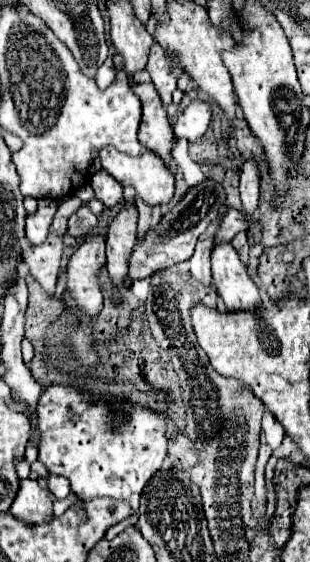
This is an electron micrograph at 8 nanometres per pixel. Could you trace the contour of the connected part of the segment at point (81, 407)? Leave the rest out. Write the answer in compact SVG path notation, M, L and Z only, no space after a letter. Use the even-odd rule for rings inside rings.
M57 385L47 387L41 393L37 415L43 433L39 459L49 473L65 477L71 483L71 491L83 501L113 497L131 503L129 507L133 513L125 521L113 525L105 533L105 539L113 539L123 529L135 525L139 497L167 453L165 419L155 411L133 407L123 401L99 401L97 405L91 405L85 393Z

